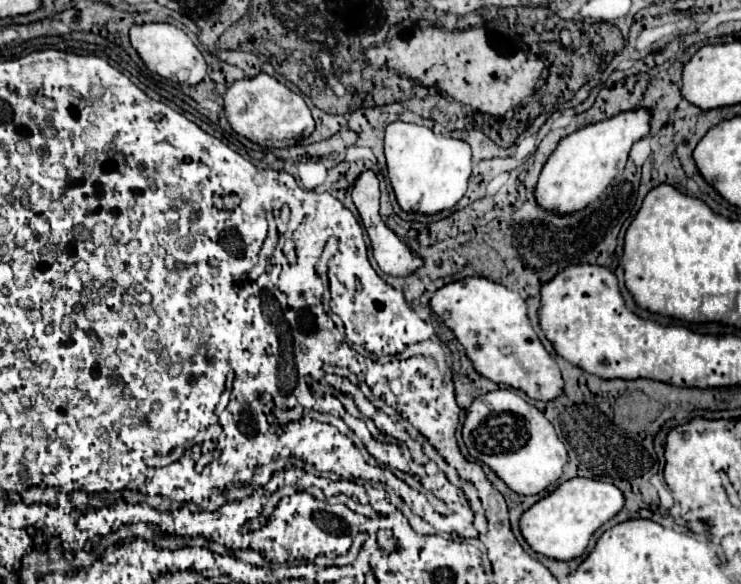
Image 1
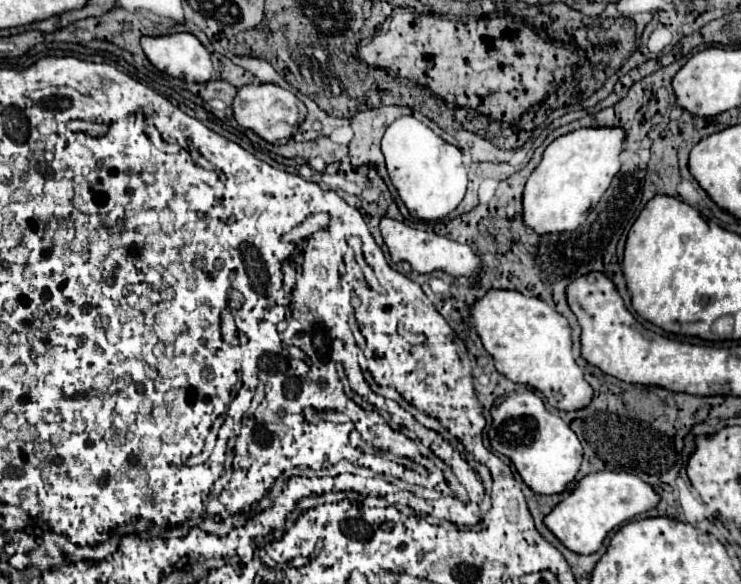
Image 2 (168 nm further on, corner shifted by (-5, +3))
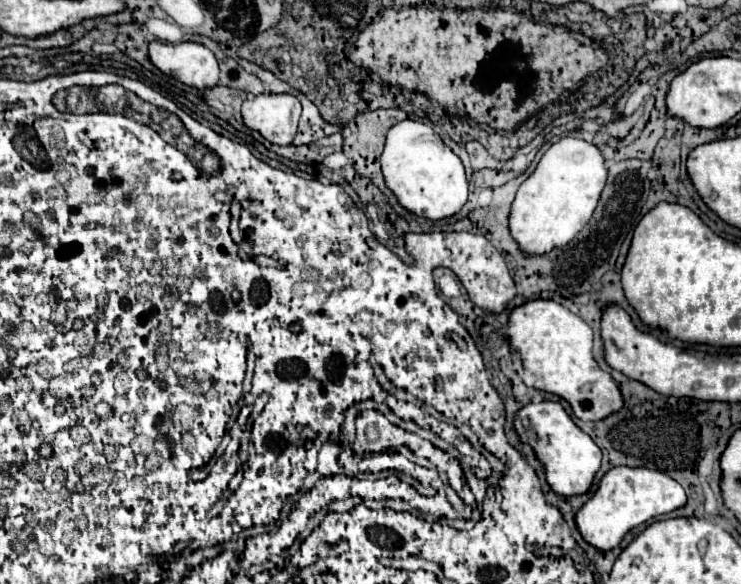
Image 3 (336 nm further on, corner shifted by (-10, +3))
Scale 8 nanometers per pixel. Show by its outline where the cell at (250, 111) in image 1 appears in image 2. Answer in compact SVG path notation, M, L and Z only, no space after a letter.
M272 83L246 85L246 87L238 89L232 109L234 109L234 119L238 121L238 125L242 125L244 129L252 129L258 137L262 137L264 141L274 143L274 145L288 141L294 135L296 125L304 117L304 105L300 103L300 99L292 91L286 91Z

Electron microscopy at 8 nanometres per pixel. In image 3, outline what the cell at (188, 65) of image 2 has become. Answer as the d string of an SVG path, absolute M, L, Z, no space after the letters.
M149 43L151 63L177 81L207 89L219 83L219 63L211 49L201 43Z

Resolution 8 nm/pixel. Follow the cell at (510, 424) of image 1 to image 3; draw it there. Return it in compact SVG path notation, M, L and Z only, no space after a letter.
M541 401L521 407L515 413L513 429L521 443L531 445L537 459L541 459L545 467L545 481L557 495L571 497L589 491L593 477L601 465L601 449L573 423L573 419L557 401Z

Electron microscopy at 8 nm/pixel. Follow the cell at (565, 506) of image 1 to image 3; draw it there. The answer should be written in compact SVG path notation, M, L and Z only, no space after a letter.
M613 467L609 469L601 481L593 497L577 511L575 525L581 537L599 551L609 551L619 545L625 533L647 519L657 515L675 511L687 503L687 495L683 487L667 477L665 473L643 469L643 467Z

